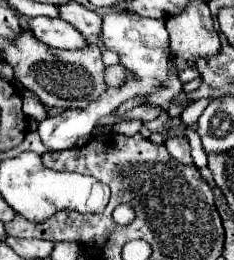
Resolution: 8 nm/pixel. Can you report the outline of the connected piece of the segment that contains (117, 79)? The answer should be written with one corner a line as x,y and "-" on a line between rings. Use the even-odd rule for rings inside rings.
115,64
115,66
107,68
107,82
109,82
109,86
125,84
127,76
129,76
129,70
123,64

